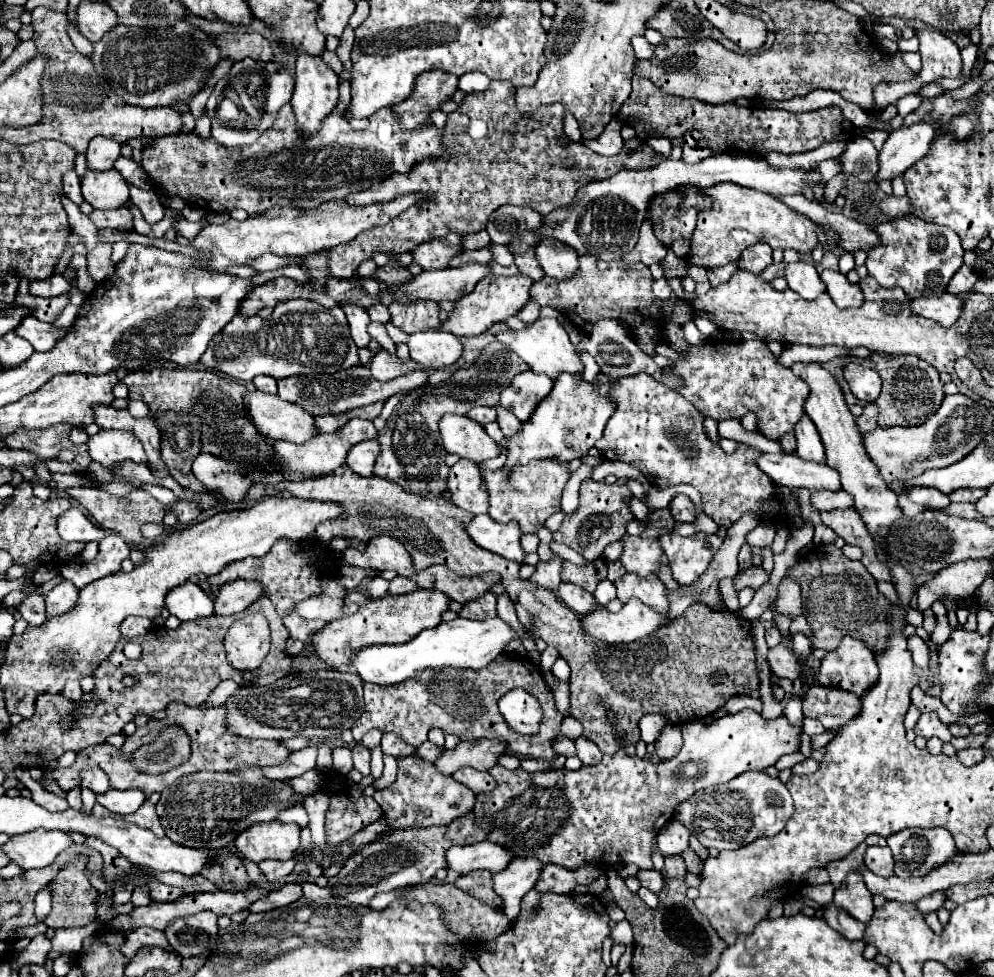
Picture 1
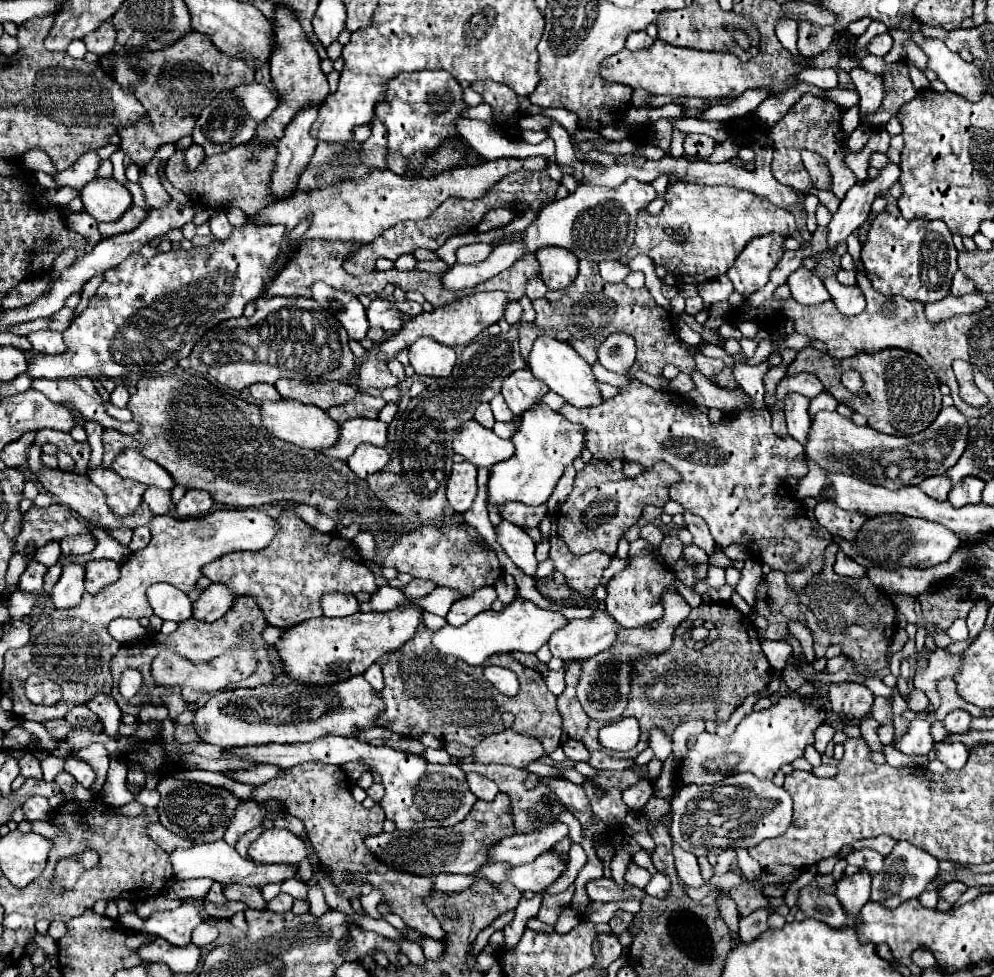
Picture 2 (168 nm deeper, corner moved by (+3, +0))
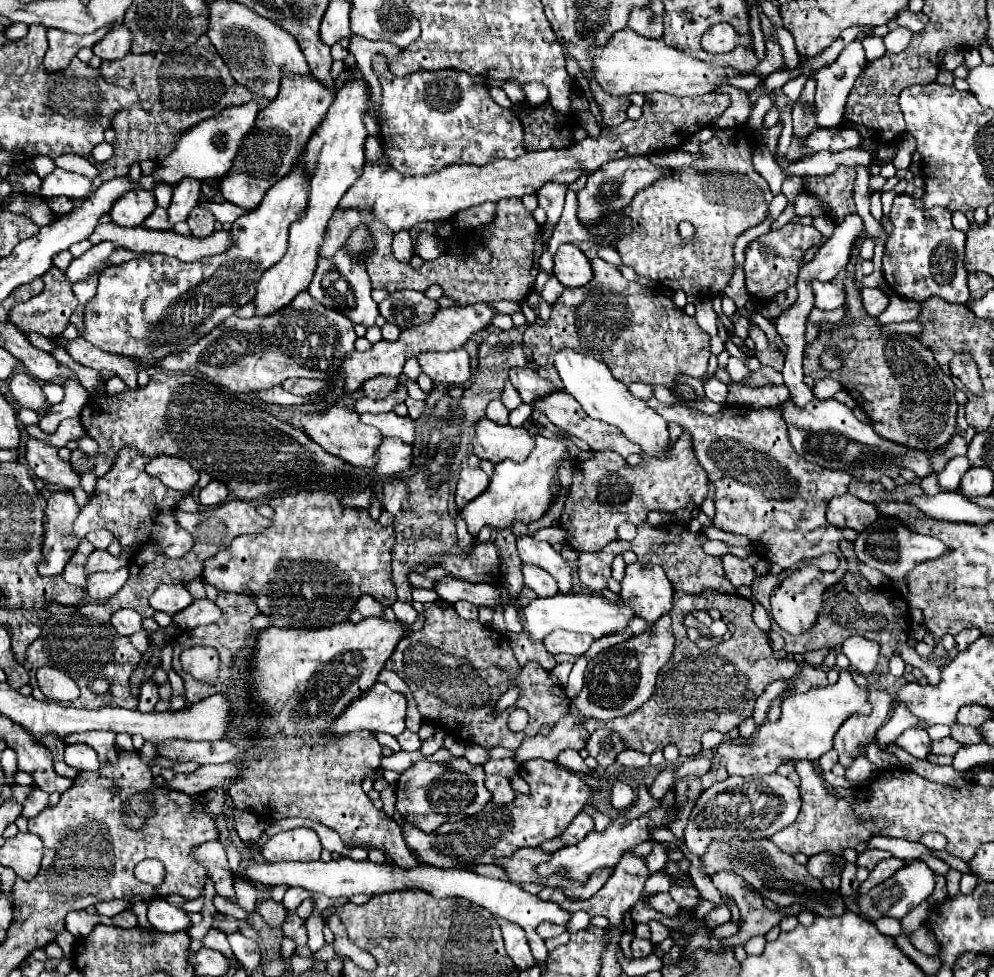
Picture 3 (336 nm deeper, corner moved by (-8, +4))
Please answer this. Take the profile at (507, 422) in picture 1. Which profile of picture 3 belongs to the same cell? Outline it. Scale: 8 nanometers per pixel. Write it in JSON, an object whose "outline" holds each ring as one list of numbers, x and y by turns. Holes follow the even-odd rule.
{"outline":[[507,382,505,384,505,390,503,390,503,396,501,396,501,402,505,404,507,410,515,410,519,404,521,404,521,398,517,394,517,390]]}

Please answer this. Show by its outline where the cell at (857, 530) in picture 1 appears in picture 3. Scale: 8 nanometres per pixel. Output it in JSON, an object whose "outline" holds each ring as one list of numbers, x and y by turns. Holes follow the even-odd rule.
{"outline":[[853,494,837,496,827,506,827,522,839,528,851,528,863,532,879,516,877,508,869,502,855,498]]}

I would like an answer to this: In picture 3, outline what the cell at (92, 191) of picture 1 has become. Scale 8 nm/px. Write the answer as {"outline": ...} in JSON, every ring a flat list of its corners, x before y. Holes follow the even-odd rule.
{"outline":[[135,188,117,198,109,210,109,216,119,226,141,226,141,222,157,208,151,190]]}

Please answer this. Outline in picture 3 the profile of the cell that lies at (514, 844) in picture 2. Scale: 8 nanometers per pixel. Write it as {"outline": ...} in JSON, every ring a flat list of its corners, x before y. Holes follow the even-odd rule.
{"outline":[[581,812,577,818,573,818,573,822,567,826,567,830,563,830,563,834,559,834,557,838,563,842,563,846,569,846,569,844,579,842,587,832,593,830,593,826,595,824,593,824,591,816]]}

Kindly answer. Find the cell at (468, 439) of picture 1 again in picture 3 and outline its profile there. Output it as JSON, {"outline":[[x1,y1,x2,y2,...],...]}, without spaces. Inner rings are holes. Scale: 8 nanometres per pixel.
{"outline":[[481,418,475,424,473,452,483,460,493,464,499,464,507,458,513,462,523,462,533,448,535,440,525,428,499,426,489,418]]}

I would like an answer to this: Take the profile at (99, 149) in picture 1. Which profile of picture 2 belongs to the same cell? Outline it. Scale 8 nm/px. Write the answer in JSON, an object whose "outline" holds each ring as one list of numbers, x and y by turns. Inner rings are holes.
{"outline":[[86,152,76,164,72,164,68,170,64,172,56,172,52,178,56,182,56,188,72,188,72,190,82,190,88,182,92,182,96,178,96,170,100,166,100,158,98,154]]}

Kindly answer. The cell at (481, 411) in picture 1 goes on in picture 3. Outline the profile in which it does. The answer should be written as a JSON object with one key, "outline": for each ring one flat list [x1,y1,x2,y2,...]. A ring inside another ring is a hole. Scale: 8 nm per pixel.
{"outline":[[495,400,495,402,491,402,491,404,487,406,487,418,489,418,489,420,493,420,493,422,497,422,497,424,507,424,507,416,509,416,509,412,507,412,507,408,503,406,501,400]]}

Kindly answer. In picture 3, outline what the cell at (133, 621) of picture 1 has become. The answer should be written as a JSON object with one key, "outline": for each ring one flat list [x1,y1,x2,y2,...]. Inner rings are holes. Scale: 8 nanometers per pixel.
{"outline":[[117,610,111,618,111,624,115,626,115,630,123,636,131,636,139,630,143,630,143,616,135,610]]}

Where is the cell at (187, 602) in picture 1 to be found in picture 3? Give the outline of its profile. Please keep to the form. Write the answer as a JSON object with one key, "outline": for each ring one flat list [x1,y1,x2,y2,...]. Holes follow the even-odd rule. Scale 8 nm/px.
{"outline":[[159,584,157,590,151,594,149,602,155,610,175,616,177,612,193,604,193,596,181,584]]}

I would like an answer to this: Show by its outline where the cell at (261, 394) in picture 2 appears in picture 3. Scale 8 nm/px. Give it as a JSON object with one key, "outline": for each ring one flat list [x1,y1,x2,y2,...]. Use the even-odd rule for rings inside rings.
{"outline":[[273,386,269,390,257,392,257,398,263,402,273,402,273,404,283,404,283,406,293,406,293,404,309,404,307,396,293,396,291,392,283,390,281,386]]}

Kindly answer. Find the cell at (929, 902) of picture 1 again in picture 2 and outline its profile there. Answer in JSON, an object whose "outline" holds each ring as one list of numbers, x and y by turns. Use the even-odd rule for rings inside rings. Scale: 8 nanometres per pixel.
{"outline":[[950,882,950,884,946,884,946,886,942,886,940,888,940,896,946,900,946,902,950,902,950,904,956,904,956,900,966,892,966,884,962,884,962,882]]}

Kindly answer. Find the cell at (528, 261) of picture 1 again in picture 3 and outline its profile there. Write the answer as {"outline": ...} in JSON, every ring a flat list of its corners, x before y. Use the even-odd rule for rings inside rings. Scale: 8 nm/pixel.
{"outline":[[551,276,551,278,547,280,547,284,543,286,543,290,541,290,541,298,543,298,547,304,553,304,563,290,565,290,565,286,563,286,555,276]]}

